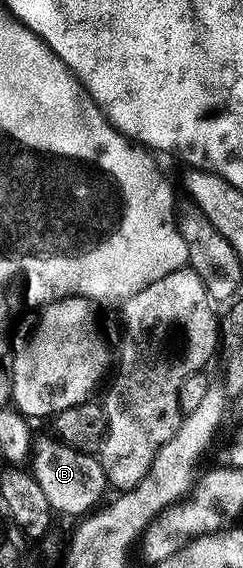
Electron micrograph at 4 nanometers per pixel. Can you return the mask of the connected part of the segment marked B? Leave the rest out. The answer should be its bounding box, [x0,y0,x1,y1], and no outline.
[31,434,107,517]

